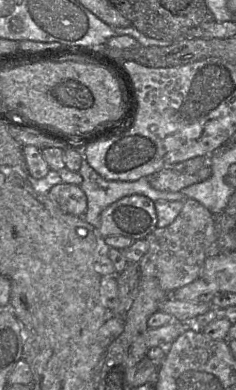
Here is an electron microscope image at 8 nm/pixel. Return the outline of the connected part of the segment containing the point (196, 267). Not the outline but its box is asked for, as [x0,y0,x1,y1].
[138,199,218,294]

